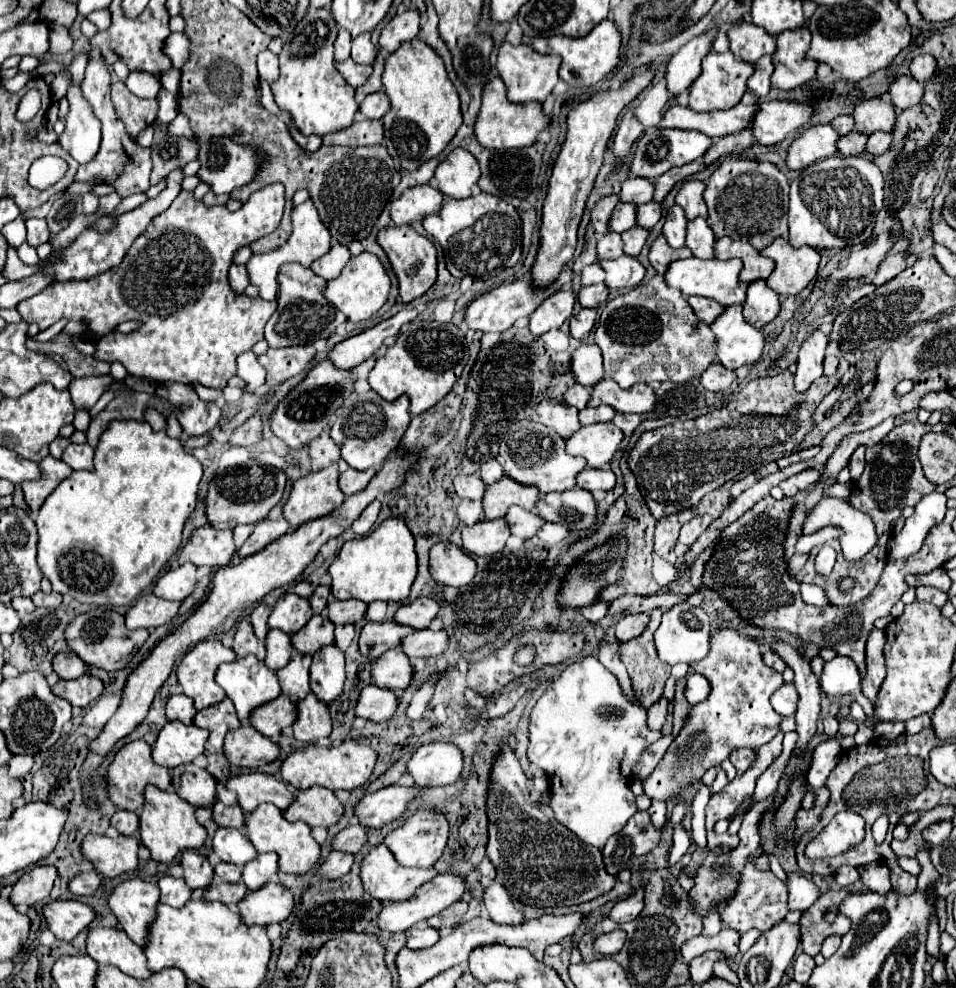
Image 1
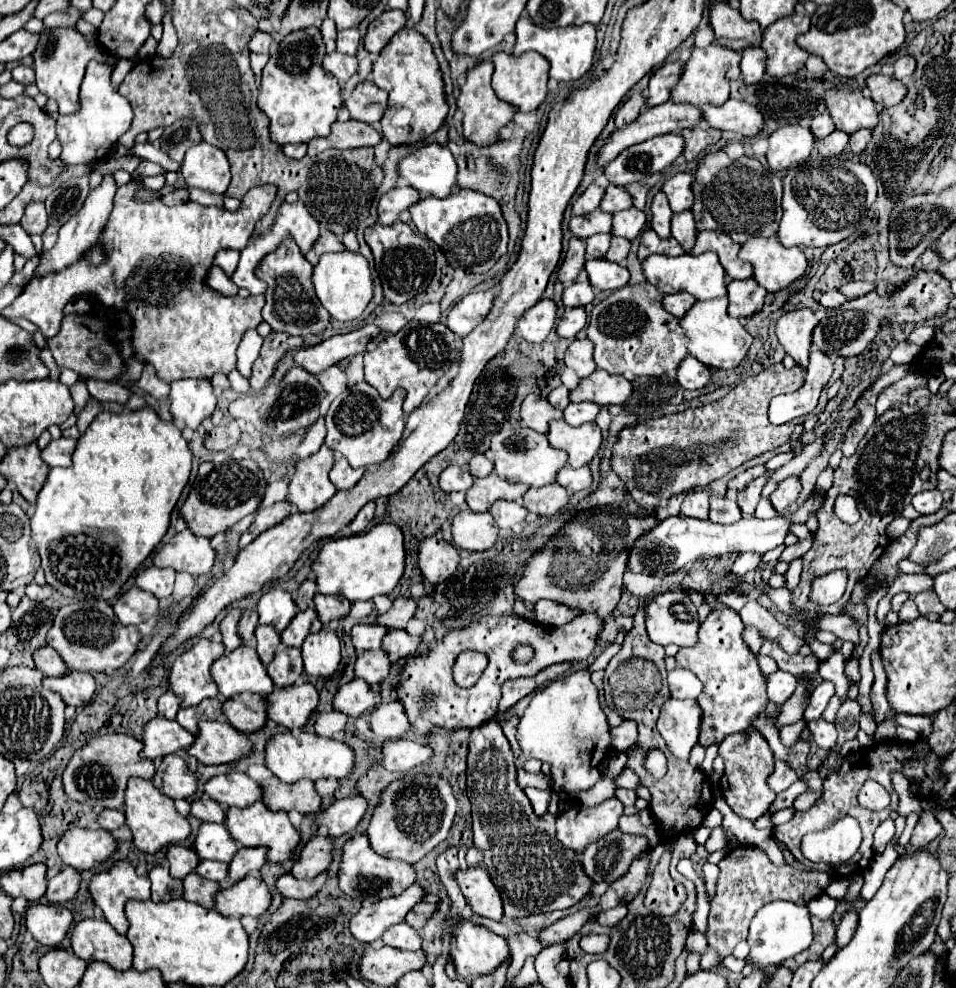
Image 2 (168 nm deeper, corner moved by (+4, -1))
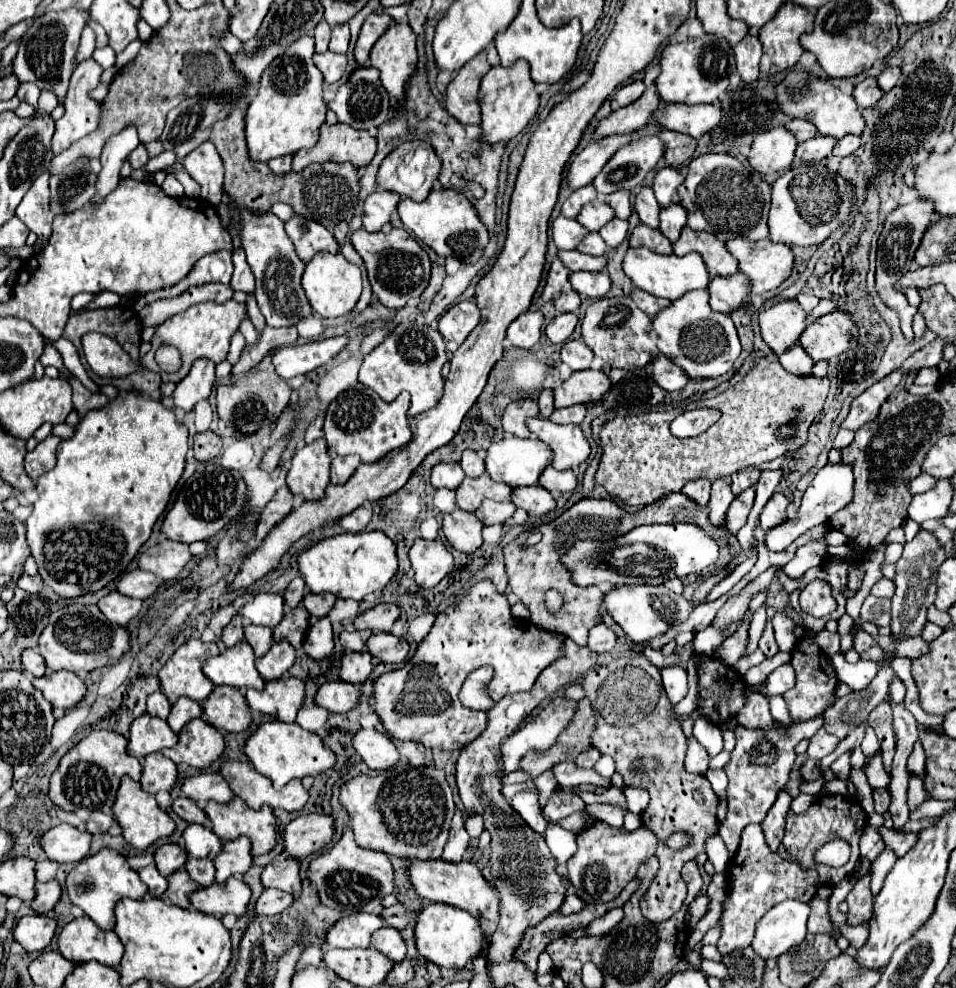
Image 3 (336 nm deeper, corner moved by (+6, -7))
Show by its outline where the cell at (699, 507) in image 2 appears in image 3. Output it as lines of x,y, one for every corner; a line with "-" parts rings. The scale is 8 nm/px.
702,478
694,480
682,488
682,494
690,496
690,500
694,500
700,508
706,508
708,498
710,498
710,482
702,480

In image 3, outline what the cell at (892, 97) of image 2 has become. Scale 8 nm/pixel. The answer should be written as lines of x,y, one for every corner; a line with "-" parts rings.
866,78
854,88
854,100
856,100
860,110
876,106
882,96
884,96
884,92
878,88
876,78

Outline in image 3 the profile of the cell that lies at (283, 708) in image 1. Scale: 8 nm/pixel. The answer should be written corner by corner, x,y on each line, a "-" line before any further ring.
214,688
214,692
202,702
202,708
208,716
208,722
224,732
244,732
252,724
250,706
246,704
246,696
238,692
238,688

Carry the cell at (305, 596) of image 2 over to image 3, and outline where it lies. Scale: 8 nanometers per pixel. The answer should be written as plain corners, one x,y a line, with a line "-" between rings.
296,576
296,578
288,584
288,588
286,588
286,592
284,592
284,602
286,602
286,606
288,606
288,608
296,608
296,606
302,602
304,594
306,594
306,584
304,584
302,576

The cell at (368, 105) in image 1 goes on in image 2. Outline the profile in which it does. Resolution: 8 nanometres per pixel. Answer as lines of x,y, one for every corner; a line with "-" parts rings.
372,80
360,82
348,100
344,100
344,108
348,108
350,118
358,122
374,124
382,118
386,110
388,92
380,90

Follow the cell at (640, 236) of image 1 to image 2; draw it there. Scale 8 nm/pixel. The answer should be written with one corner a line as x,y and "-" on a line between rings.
612,236
610,248
608,248
608,252
602,258
604,260
610,260
610,262
616,262
616,264
624,264
624,260
628,256
628,250
630,250
630,242
626,238

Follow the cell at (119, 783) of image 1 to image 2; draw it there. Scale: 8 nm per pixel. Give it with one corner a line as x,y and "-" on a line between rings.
104,734
92,738
80,750
74,752
70,762
62,772
62,788
68,798
100,808
122,808
124,790
130,776
152,778
156,772
152,760
140,756
142,742
128,734

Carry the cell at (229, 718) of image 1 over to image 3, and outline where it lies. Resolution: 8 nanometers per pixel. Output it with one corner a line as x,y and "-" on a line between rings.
182,698
172,706
172,712
168,716
168,724
174,732
180,732
182,726
186,722
190,722
192,718
202,718
202,706
190,698

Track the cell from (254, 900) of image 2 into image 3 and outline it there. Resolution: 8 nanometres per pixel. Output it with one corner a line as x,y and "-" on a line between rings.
232,876
226,884
212,884
208,888
196,890
190,896
190,902
198,912
220,918
224,914
244,916
248,910
250,898
252,898
252,892
248,884
242,878

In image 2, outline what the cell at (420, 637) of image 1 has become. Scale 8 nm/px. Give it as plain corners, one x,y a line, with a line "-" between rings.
388,630
388,634
382,638
382,650
392,660
414,656
418,644
420,636
410,636
406,630

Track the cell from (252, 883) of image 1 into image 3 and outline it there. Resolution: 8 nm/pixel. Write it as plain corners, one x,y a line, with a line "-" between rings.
240,836
238,840
226,842
222,854
214,860
216,866
216,882
224,884
234,874
246,874
252,866
252,844
246,840
246,836

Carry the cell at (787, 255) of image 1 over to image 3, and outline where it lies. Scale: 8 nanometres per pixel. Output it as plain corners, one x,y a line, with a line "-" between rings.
736,236
726,242
728,252
740,262
740,272
752,282
754,294
776,290
794,268
794,254
786,244
774,244
770,238
750,242

